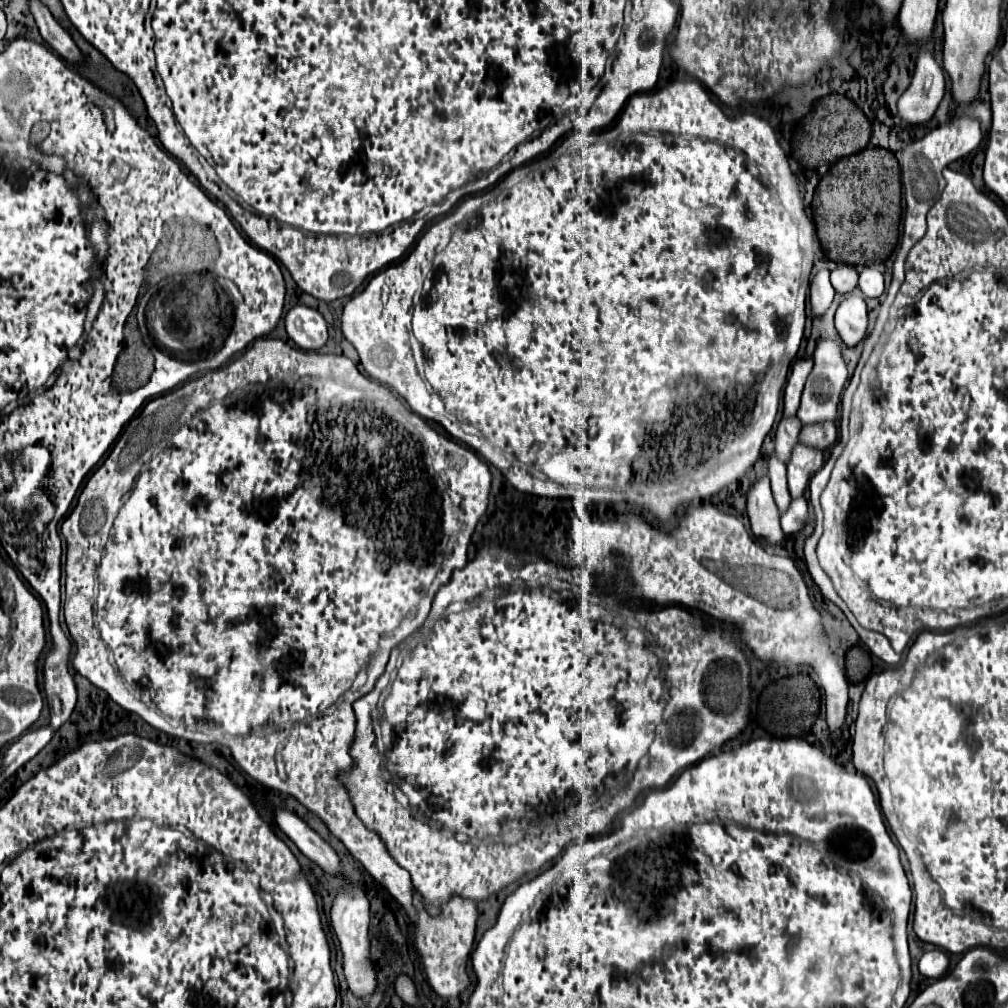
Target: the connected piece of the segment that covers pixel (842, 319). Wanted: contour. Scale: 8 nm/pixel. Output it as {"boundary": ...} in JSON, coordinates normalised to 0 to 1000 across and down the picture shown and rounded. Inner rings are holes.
{"boundary":[[[850,289],[840,291],[832,301],[828,311],[828,324],[840,344],[850,342],[858,334],[860,303]]]}

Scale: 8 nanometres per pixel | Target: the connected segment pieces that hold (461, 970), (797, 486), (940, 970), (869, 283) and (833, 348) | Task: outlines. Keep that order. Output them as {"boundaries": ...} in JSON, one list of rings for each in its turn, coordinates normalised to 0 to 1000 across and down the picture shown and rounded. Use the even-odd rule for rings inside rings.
{"boundaries":[[[[410,882],[410,900],[414,904],[414,912],[410,916],[412,918],[410,934],[418,949],[418,955],[422,959],[426,977],[438,989],[453,989],[465,977],[463,953],[469,941],[471,918],[475,910],[473,894],[451,888],[451,890],[445,890],[445,894],[438,898],[436,908],[428,908],[420,898],[420,890]]],[[[795,438],[787,443],[785,455],[781,459],[781,475],[783,475],[783,487],[785,493],[795,493],[799,489],[799,483],[807,469],[814,465],[816,461],[816,449],[809,443],[797,441]]],[[[926,941],[926,943],[920,943],[914,951],[912,951],[912,963],[914,967],[918,969],[934,969],[938,963],[939,963],[939,957],[941,957],[941,951],[936,943],[932,941]]],[[[858,265],[852,273],[852,287],[858,295],[874,295],[878,287],[876,271],[870,265]]],[[[813,336],[811,344],[809,344],[809,350],[807,350],[807,358],[809,358],[809,364],[807,364],[807,368],[805,368],[801,380],[799,380],[795,402],[793,402],[793,408],[791,408],[791,414],[795,416],[797,422],[813,420],[813,418],[826,418],[828,416],[838,378],[842,374],[840,362],[838,362],[836,352],[834,352],[834,340],[832,338]]]]}

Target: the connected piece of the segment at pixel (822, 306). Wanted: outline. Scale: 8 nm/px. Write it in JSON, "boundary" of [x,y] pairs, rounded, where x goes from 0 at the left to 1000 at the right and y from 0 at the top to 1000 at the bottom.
{"boundary":[[[814,267],[805,279],[805,305],[807,313],[816,313],[828,295],[828,287],[822,279],[822,267]]]}

